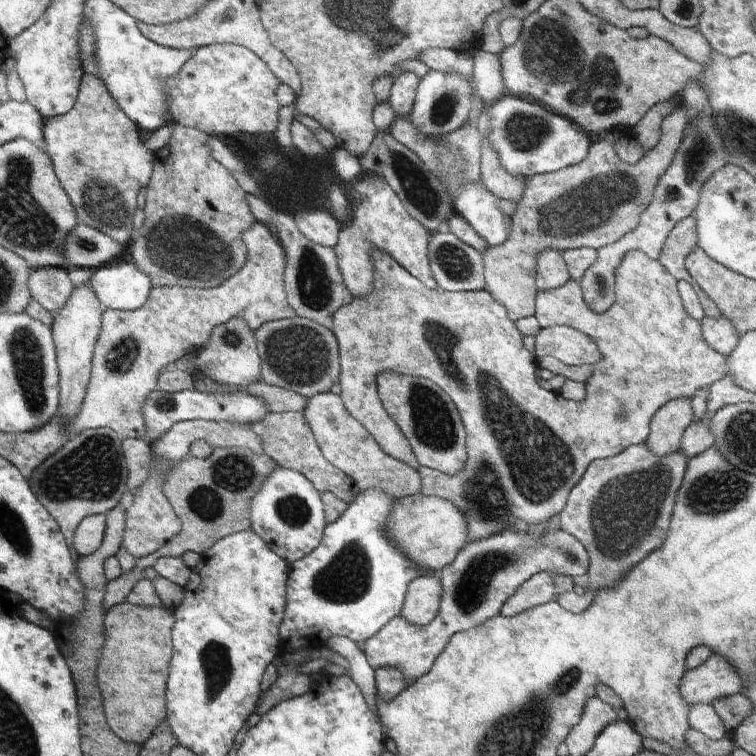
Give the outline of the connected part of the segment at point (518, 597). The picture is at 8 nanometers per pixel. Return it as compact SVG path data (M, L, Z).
M540 572L533 578L526 580L514 596L510 596L502 609L500 615L511 618L520 614L523 610L534 608L542 604L547 604L556 599L557 593L554 587L554 575L550 572Z

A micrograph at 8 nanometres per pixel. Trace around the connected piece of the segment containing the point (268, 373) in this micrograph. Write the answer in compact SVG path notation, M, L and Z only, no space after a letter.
M303 317L266 322L264 326L254 332L257 352L260 358L261 381L276 388L290 390L305 398L312 398L316 394L330 392L334 384L340 380L341 366L339 362L339 347L337 339L331 330L311 322Z

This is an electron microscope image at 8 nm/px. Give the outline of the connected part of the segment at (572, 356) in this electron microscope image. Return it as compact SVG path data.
M565 325L541 329L533 356L552 356L568 366L594 365L602 358L598 346L584 332Z

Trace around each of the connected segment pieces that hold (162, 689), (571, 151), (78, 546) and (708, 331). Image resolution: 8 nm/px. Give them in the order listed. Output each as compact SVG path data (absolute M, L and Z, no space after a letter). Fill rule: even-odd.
M127 601L112 606L104 616L104 646L98 658L97 686L108 727L126 744L144 745L152 730L163 722L168 714L165 695L173 652L172 626L174 618L171 610L162 610L162 607L140 607Z
M510 93L498 102L490 106L490 120L492 120L492 132L488 136L490 144L498 152L502 168L512 174L512 176L524 176L527 180L538 174L547 174L558 170L563 170L568 166L573 166L586 159L589 154L591 142L585 132L576 123L568 118L554 114L553 111L546 110L542 105L532 100L522 97L512 96Z
M105 514L84 518L74 530L73 546L80 557L92 555L102 545L106 530Z
M723 316L720 318L705 318L700 322L702 338L714 352L726 357L739 342L740 334L732 326L732 322Z

